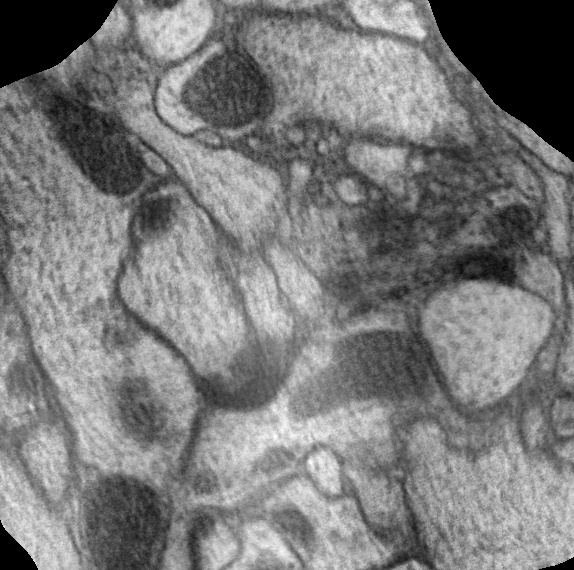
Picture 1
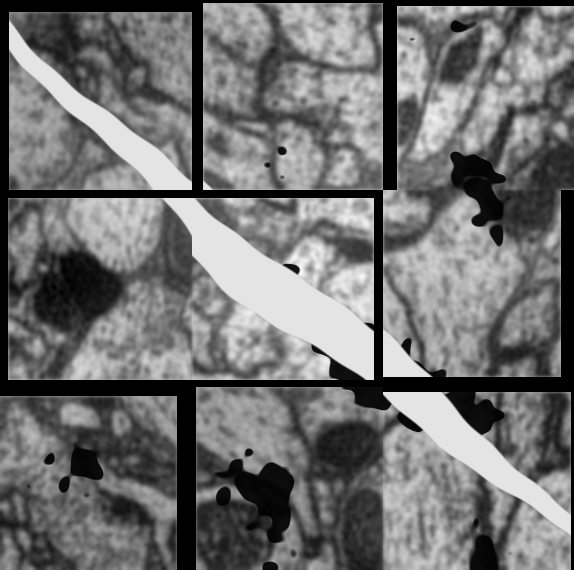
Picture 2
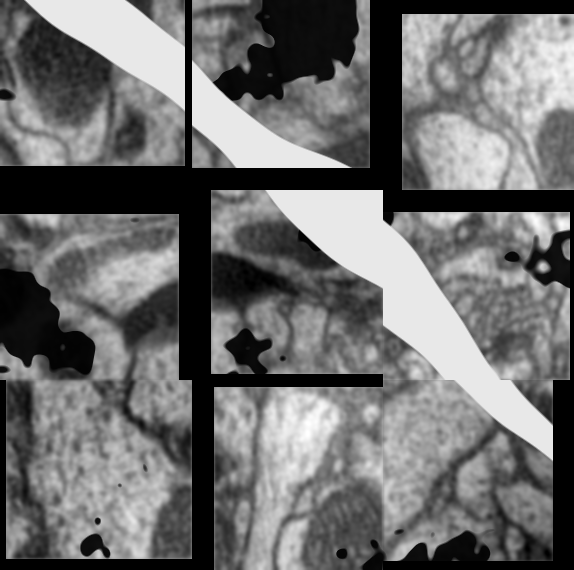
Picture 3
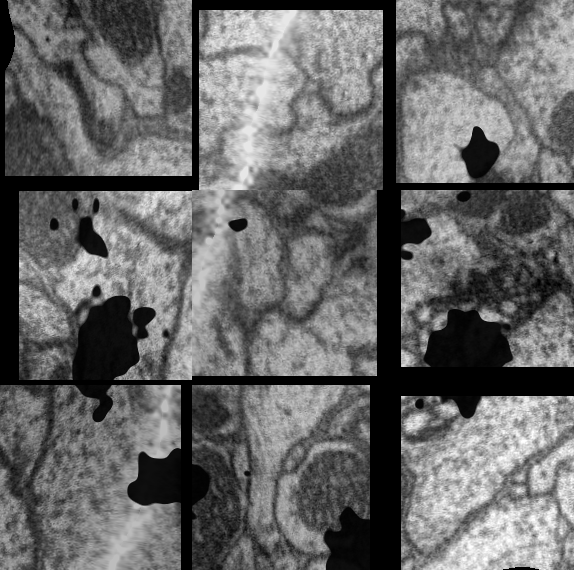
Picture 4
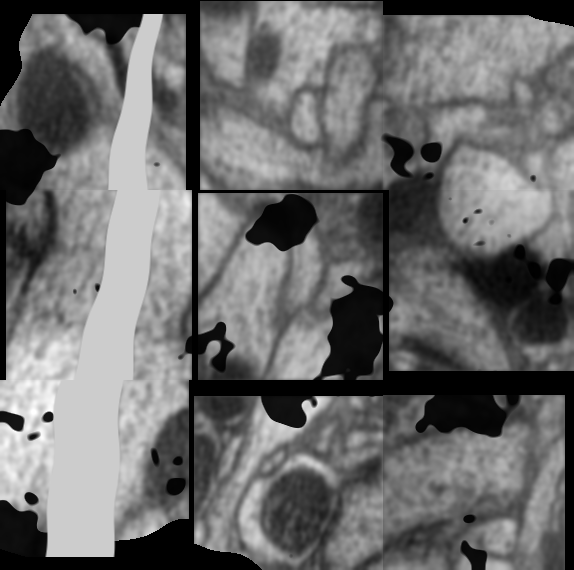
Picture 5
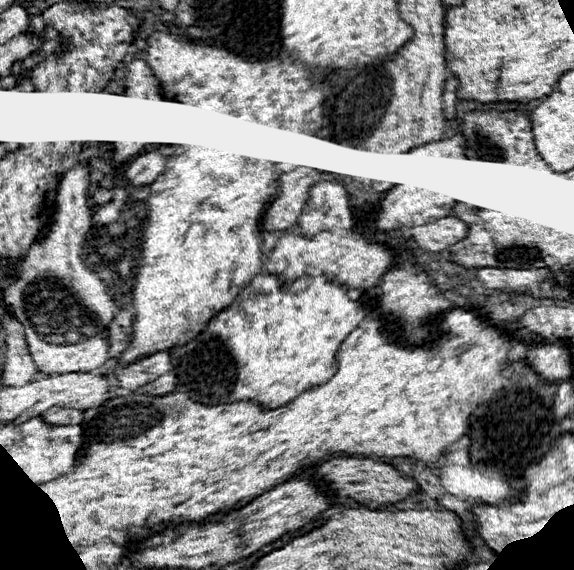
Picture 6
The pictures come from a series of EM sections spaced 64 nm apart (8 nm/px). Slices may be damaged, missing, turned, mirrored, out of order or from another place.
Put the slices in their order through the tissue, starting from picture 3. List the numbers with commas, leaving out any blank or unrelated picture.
3, 1, 4, 5, 2, 6

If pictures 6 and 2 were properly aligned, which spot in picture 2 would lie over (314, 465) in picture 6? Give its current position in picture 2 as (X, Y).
(488, 358)

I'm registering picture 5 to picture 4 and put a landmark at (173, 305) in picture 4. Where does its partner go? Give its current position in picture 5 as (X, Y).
(220, 262)

